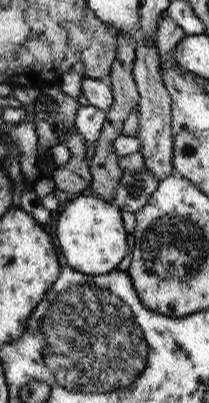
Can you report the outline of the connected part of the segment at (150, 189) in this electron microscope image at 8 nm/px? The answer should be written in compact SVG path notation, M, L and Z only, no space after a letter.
M142 167L139 171L122 171L120 186L113 193L113 202L121 210L136 213L141 210L145 203L151 198L151 194L156 192L158 178Z

